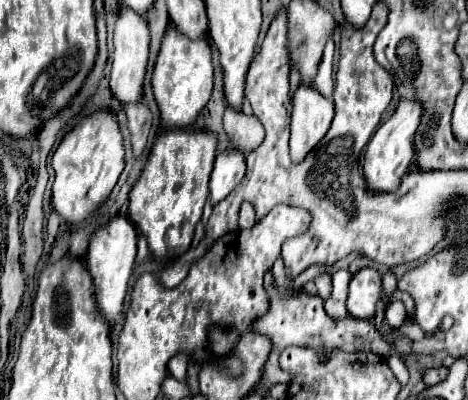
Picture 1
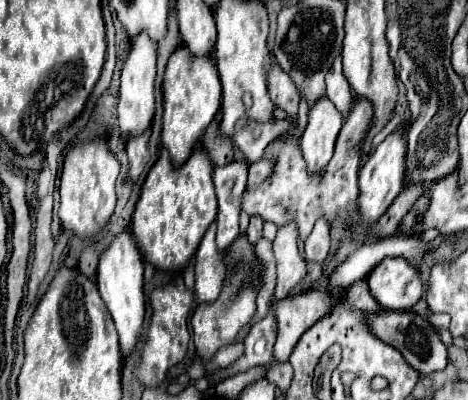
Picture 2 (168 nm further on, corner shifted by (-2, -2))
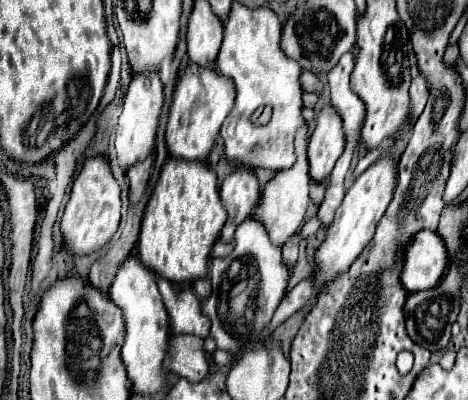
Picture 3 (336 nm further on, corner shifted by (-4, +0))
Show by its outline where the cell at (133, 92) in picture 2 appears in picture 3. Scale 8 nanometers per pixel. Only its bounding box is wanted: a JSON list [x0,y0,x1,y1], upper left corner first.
[115,72,163,170]

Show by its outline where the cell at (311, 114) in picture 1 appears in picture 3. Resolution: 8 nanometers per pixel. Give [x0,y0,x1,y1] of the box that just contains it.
[309,108,345,182]

